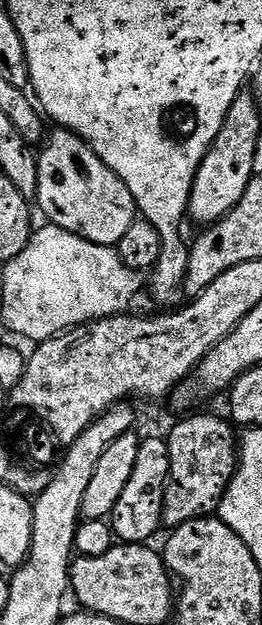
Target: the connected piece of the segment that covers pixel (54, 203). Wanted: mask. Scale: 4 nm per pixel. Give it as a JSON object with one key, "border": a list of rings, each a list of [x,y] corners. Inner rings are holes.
{"border":[[[56,126],[47,133],[36,165],[38,190],[34,200],[40,203],[49,225],[61,227],[92,243],[114,246],[138,218],[136,203],[130,190],[126,190],[126,182],[67,128]]]}

